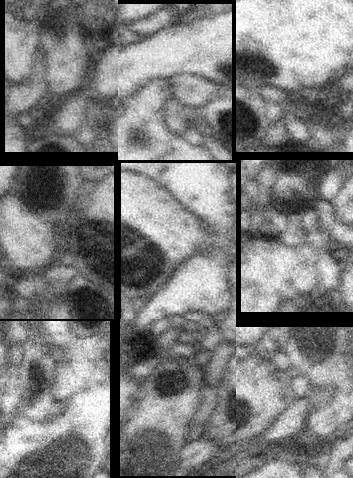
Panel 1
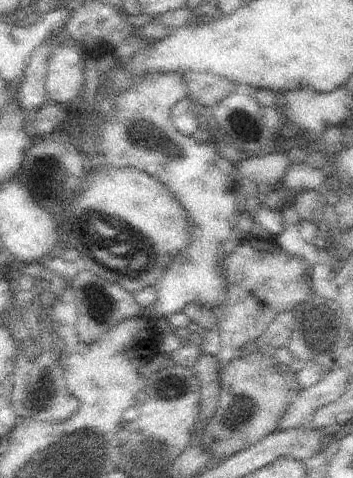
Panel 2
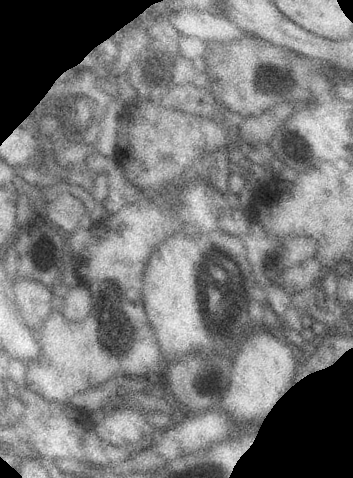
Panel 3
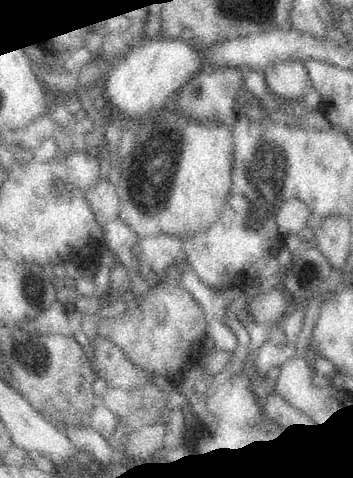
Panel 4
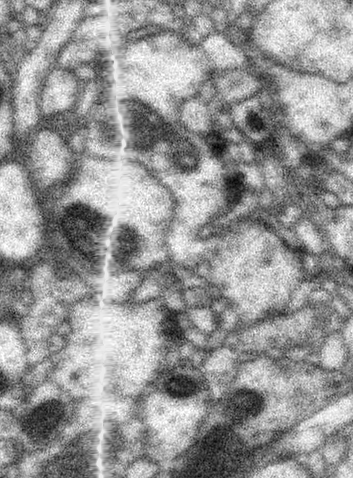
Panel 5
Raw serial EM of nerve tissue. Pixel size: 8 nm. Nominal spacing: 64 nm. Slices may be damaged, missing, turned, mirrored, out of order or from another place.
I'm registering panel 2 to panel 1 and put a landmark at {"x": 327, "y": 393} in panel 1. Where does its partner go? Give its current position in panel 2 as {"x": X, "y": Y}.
{"x": 328, "y": 386}

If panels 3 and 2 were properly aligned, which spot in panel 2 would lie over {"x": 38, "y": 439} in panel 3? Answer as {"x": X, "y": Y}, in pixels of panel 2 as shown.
{"x": 107, "y": 6}

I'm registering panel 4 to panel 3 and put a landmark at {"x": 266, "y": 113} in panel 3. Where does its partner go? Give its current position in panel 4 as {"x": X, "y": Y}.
{"x": 49, "y": 327}

